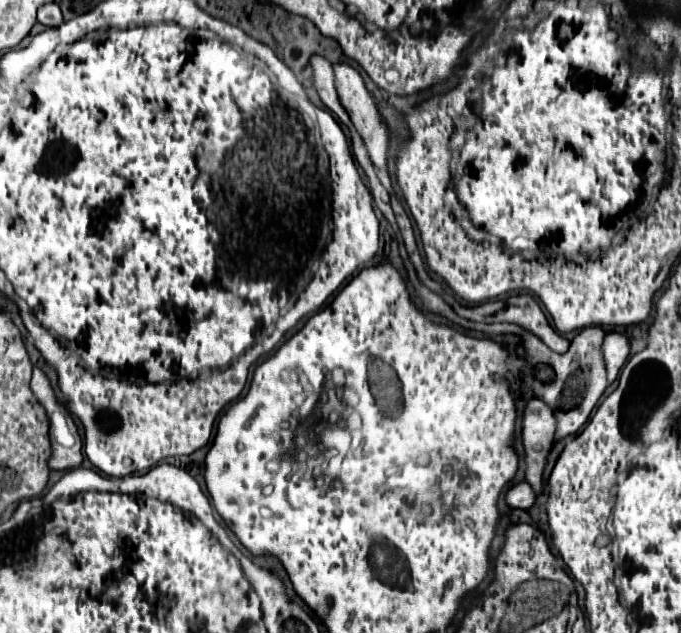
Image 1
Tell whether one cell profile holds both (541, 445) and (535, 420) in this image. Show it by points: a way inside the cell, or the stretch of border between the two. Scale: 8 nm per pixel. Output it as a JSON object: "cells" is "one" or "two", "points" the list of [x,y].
{"cells":"one","points":[[543,433]]}

